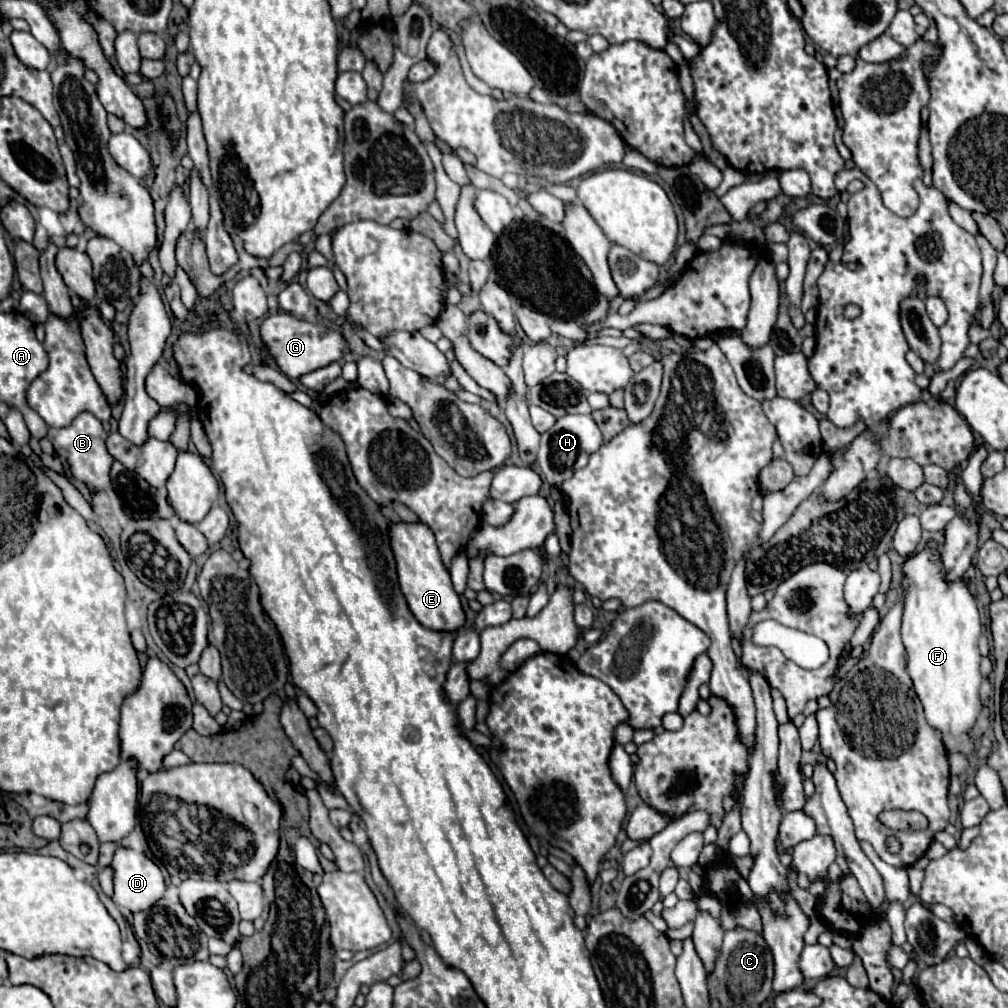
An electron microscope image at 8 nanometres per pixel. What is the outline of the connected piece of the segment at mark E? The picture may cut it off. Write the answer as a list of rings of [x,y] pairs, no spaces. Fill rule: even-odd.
[[[400,522],[390,526],[390,538],[398,566],[398,584],[416,620],[428,630],[436,632],[454,632],[462,628],[466,622],[466,612],[460,604],[460,596],[454,592],[450,572],[442,564],[432,530],[422,522],[418,524]]]

